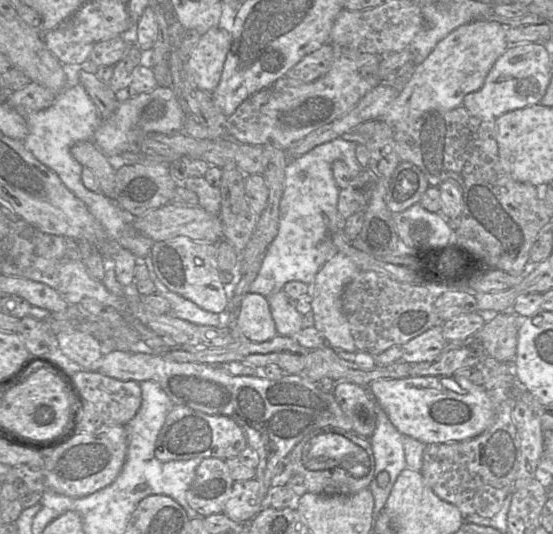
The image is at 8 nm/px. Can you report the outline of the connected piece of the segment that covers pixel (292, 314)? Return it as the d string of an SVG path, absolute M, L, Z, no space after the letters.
M283 290L267 297L278 335L292 337L302 329L302 316L295 307L295 300Z

